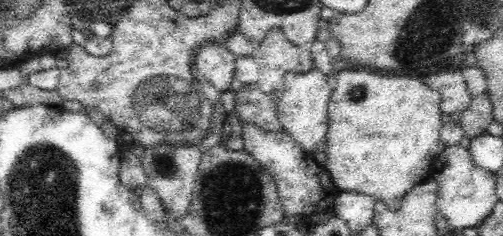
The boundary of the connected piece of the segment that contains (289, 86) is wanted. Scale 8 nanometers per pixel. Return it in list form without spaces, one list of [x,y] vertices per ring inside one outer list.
[[[314,67],[306,73],[287,73],[284,76],[276,113],[281,129],[290,134],[304,151],[315,151],[318,143],[325,139],[329,127],[328,103],[332,91],[327,84],[327,75]]]

